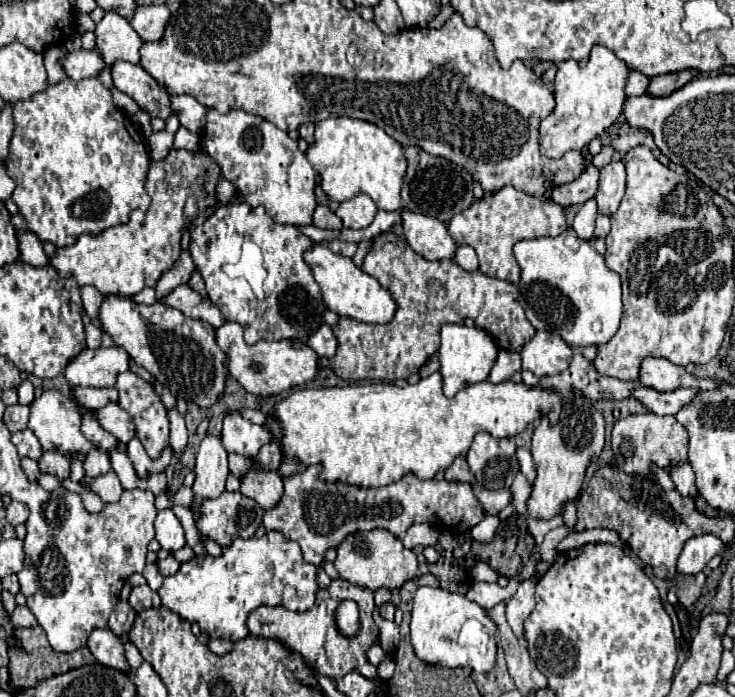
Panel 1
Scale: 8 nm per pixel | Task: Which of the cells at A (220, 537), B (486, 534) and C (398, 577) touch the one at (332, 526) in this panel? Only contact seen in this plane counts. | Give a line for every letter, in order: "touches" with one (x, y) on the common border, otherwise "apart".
A: touches (261, 517)
B: touches (478, 523)
C: touches (369, 530)

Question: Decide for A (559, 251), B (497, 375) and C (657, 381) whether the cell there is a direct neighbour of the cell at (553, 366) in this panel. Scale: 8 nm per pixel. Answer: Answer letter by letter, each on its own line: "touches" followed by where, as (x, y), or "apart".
A: touches (558, 336)
B: touches (520, 360)
C: apart

